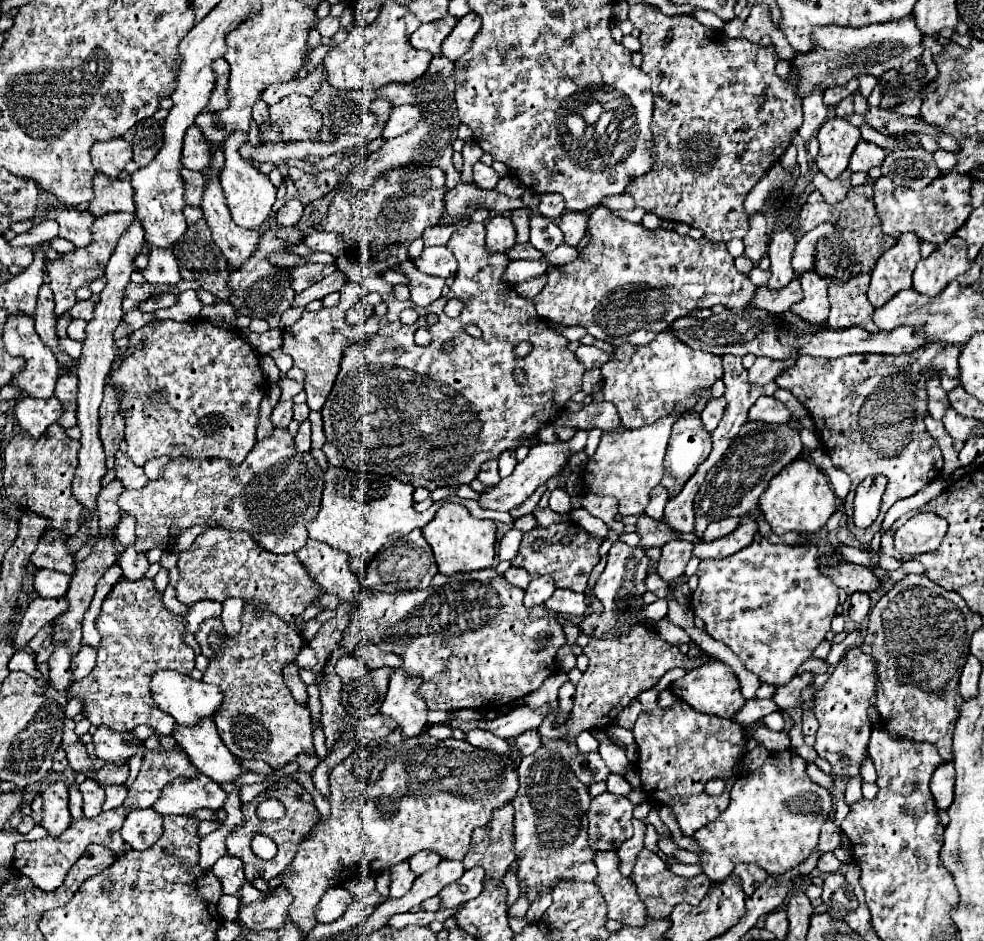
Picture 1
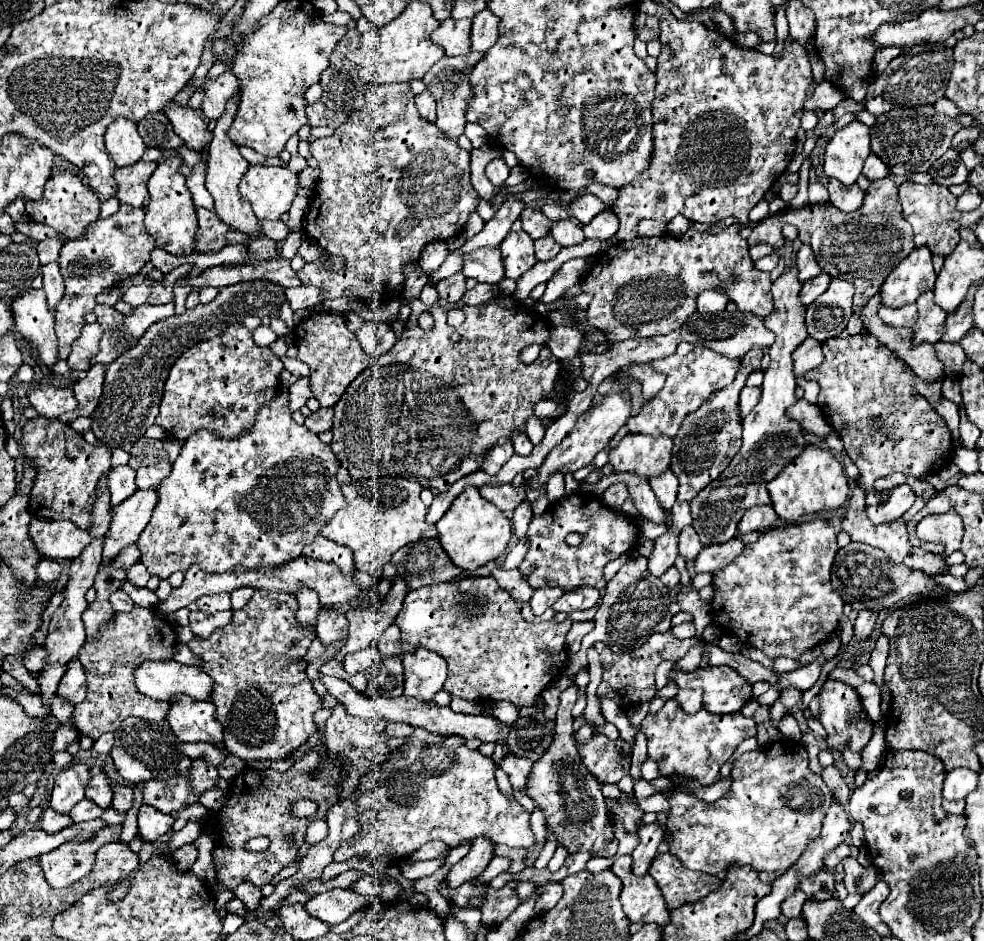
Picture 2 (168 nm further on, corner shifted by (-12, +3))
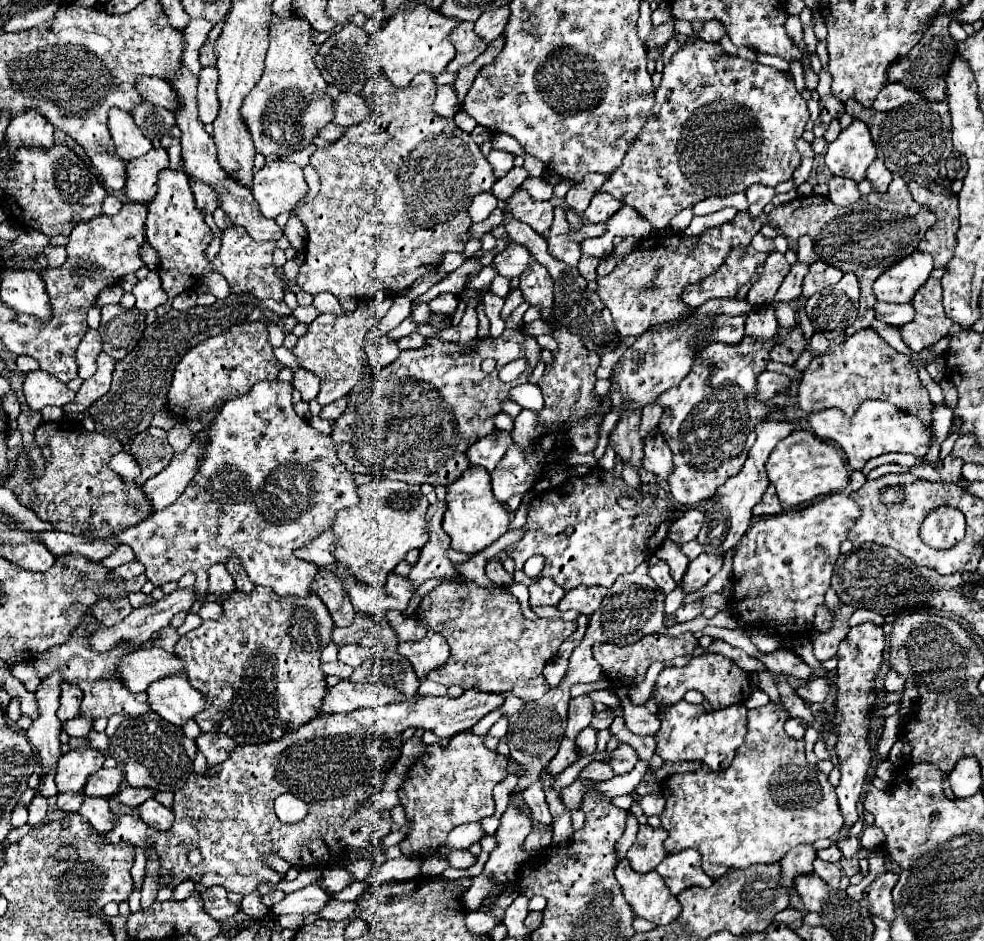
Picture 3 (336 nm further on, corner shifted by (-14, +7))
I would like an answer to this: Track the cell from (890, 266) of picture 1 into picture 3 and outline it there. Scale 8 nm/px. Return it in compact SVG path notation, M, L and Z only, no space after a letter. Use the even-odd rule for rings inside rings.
M912 252L906 260L900 260L890 272L884 272L874 282L874 294L882 302L912 302L920 286L930 278L932 256L926 252Z

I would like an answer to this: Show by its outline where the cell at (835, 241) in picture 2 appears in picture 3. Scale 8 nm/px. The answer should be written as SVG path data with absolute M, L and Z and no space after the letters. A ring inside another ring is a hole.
M900 176L892 178L888 192L880 194L872 190L868 196L862 196L854 206L840 208L824 196L806 196L776 206L766 218L790 242L796 242L800 234L810 234L814 242L814 252L820 256L822 262L842 272L854 272L858 276L860 310L856 322L852 324L852 332L862 330L864 324L870 326L874 320L872 314L876 296L872 292L872 284L878 280L878 276L890 266L898 264L904 256L912 254L924 238L924 232L934 224L934 214L912 200L910 190Z

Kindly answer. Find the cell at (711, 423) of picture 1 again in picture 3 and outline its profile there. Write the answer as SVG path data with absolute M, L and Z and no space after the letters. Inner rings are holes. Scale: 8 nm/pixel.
M762 372L758 376L758 382L756 382L758 390L756 390L756 400L760 402L766 402L770 400L772 396L776 396L776 392L784 390L790 386L790 378L784 376L784 374L776 374L776 372Z

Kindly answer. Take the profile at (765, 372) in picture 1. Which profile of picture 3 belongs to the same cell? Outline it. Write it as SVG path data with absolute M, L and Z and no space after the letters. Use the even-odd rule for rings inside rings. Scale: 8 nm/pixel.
M814 334L812 336L812 340L810 340L810 348L812 348L812 352L816 352L816 354L824 354L824 352L828 352L828 348L830 348L830 342L822 336L822 334Z

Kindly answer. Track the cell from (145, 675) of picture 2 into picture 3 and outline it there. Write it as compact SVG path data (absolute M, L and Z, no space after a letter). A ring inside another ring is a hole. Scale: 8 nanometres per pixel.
M162 648L136 650L118 662L118 676L132 692L144 692L152 682L184 670L186 662Z

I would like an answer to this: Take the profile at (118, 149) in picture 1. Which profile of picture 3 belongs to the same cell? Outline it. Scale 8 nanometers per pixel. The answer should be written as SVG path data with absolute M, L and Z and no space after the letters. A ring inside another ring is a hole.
M112 108L110 116L108 116L108 128L110 128L112 140L116 146L116 154L122 160L130 162L130 160L140 158L150 152L152 144L148 138L144 138L140 128L132 120L130 112L124 112L120 108Z

